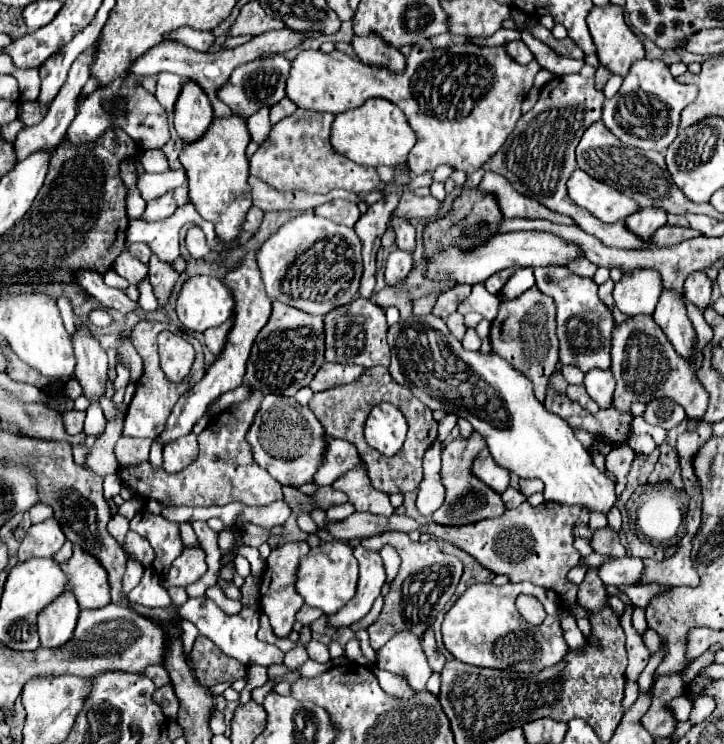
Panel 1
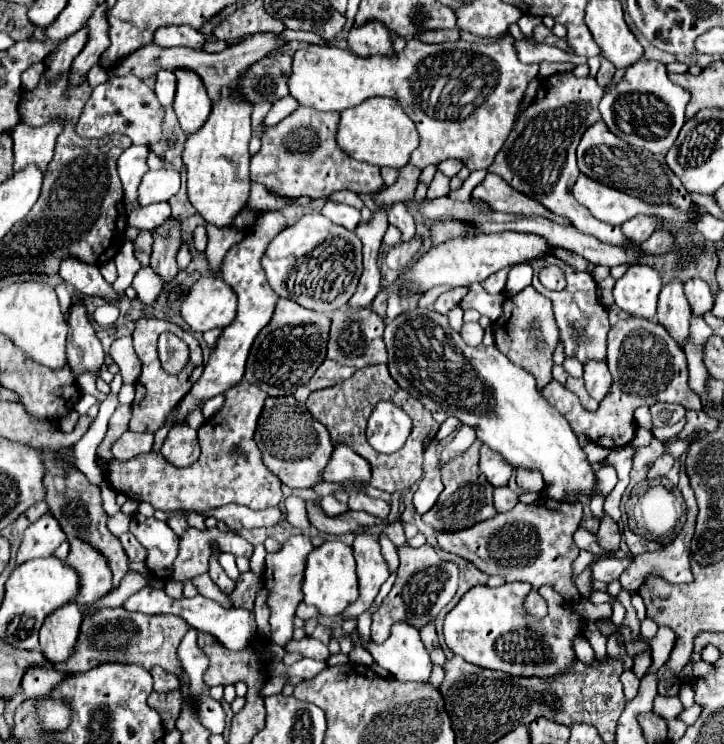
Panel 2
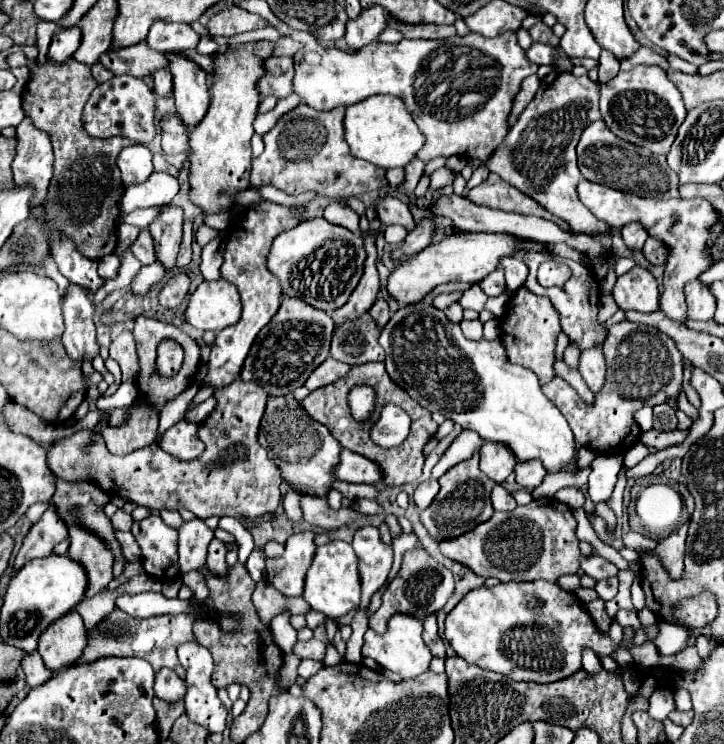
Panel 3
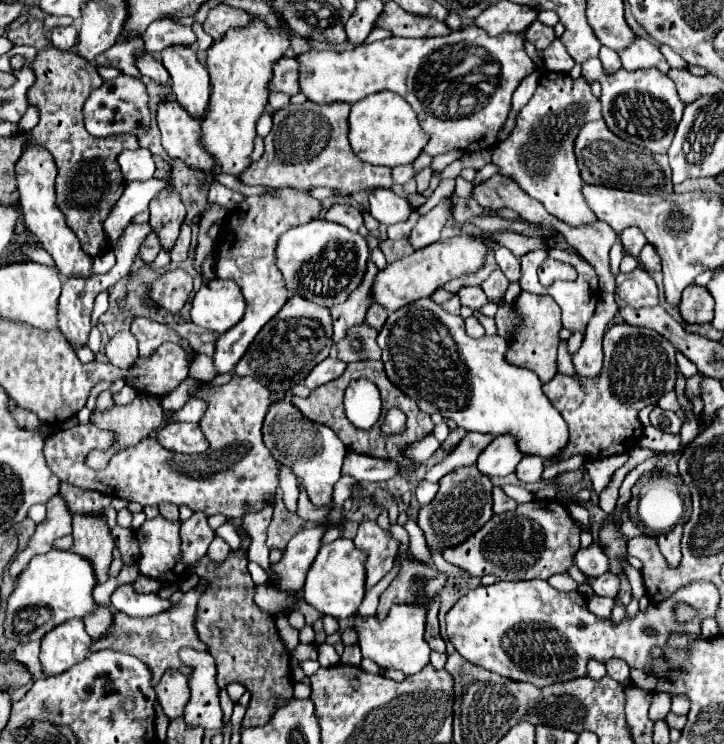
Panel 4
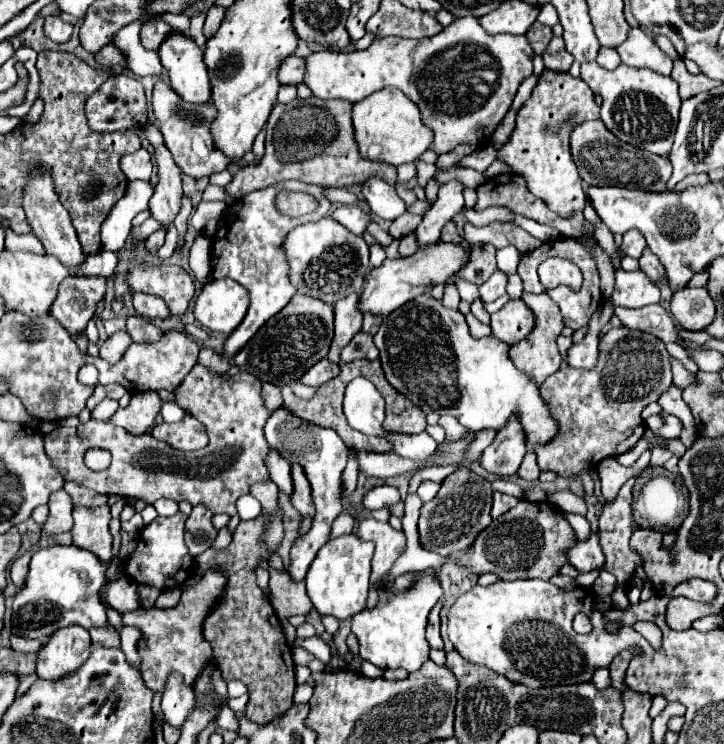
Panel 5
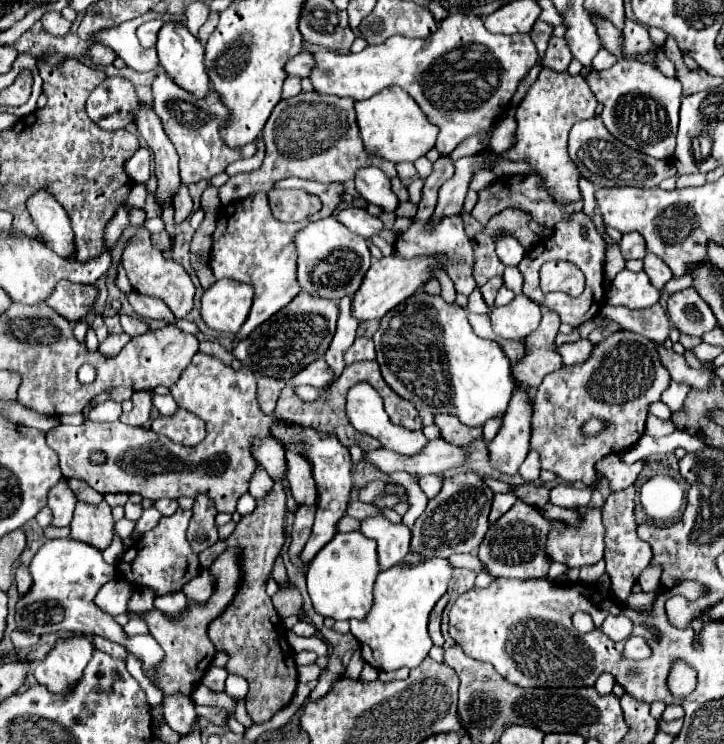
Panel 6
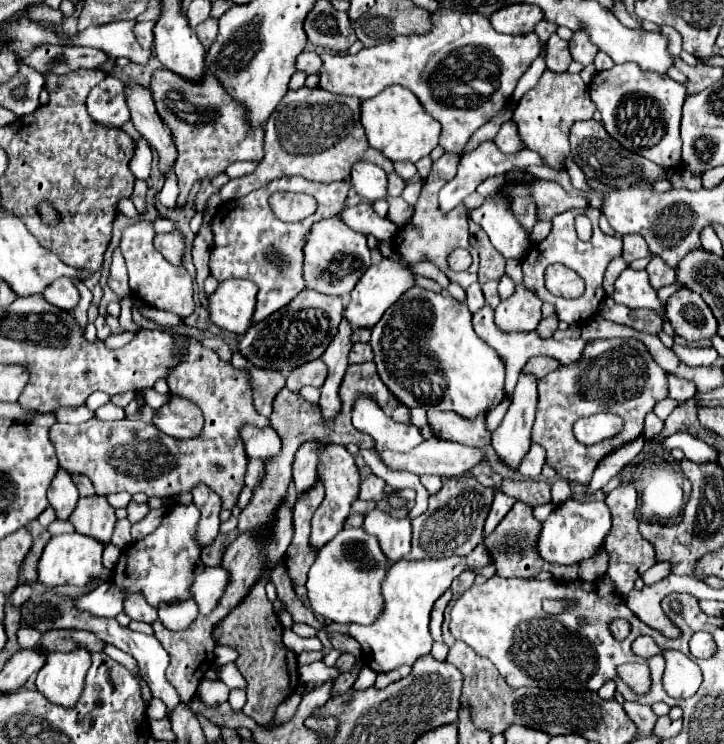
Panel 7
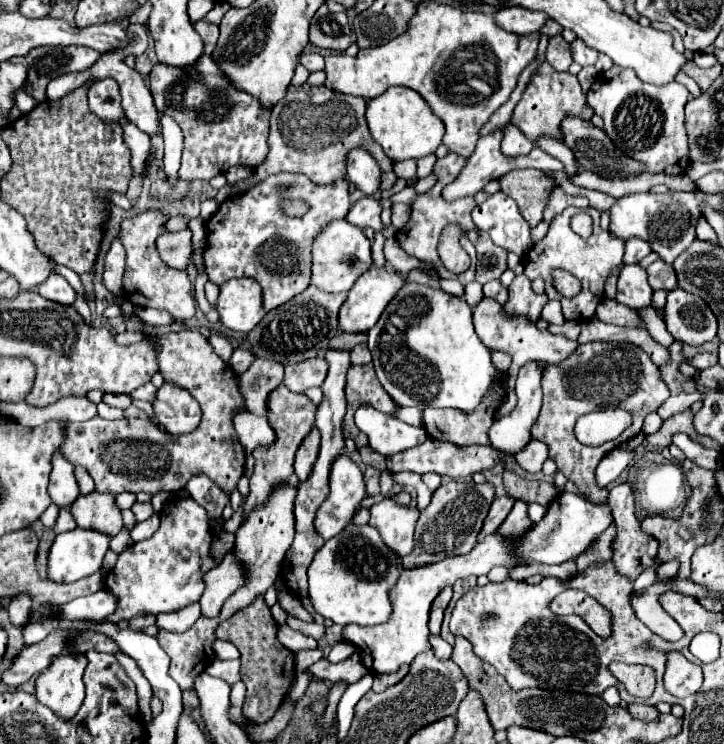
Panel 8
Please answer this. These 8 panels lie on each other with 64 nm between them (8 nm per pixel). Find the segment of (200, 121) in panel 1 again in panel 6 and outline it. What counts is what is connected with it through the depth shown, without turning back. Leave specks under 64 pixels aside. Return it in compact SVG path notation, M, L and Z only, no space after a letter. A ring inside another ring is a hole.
M164 24L160 28L156 52L160 64L172 80L176 80L176 84L194 96L206 96L210 84L204 68L204 46L188 32L184 24Z

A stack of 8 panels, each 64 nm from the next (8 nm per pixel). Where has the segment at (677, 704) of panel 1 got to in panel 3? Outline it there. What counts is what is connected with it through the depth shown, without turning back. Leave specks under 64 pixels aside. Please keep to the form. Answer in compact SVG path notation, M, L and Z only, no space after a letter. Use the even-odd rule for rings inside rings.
M658 688L654 690L654 694L650 696L650 708L648 714L654 720L666 720L668 714L674 710L674 698L672 698L672 690L670 688Z

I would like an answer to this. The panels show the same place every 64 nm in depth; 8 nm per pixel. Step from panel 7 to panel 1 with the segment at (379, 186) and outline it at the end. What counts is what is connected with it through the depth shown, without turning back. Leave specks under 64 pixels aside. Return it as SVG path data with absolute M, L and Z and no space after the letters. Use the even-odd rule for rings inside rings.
M394 216L390 220L390 226L396 232L396 246L404 248L408 252L414 252L414 236L416 236L416 228L410 220L404 220L400 216Z

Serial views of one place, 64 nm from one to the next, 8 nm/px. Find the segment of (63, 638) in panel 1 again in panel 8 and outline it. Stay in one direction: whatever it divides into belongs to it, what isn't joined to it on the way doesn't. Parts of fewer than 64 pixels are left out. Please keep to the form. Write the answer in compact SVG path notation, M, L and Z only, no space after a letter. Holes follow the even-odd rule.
M62 654L38 676L36 680L36 698L40 704L70 720L80 710L84 700L84 682L82 674L86 670L86 656Z

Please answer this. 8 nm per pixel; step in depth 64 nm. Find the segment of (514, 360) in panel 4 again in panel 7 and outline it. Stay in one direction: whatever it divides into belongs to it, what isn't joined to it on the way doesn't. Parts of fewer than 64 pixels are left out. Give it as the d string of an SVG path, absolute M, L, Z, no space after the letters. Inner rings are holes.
M542 318L536 332L542 336L542 338L550 338L554 334L554 330L558 328L558 318ZM530 358L530 362L524 366L524 372L532 372L536 374L538 378L546 376L548 372L556 370L560 364L556 360L550 360L550 358Z

